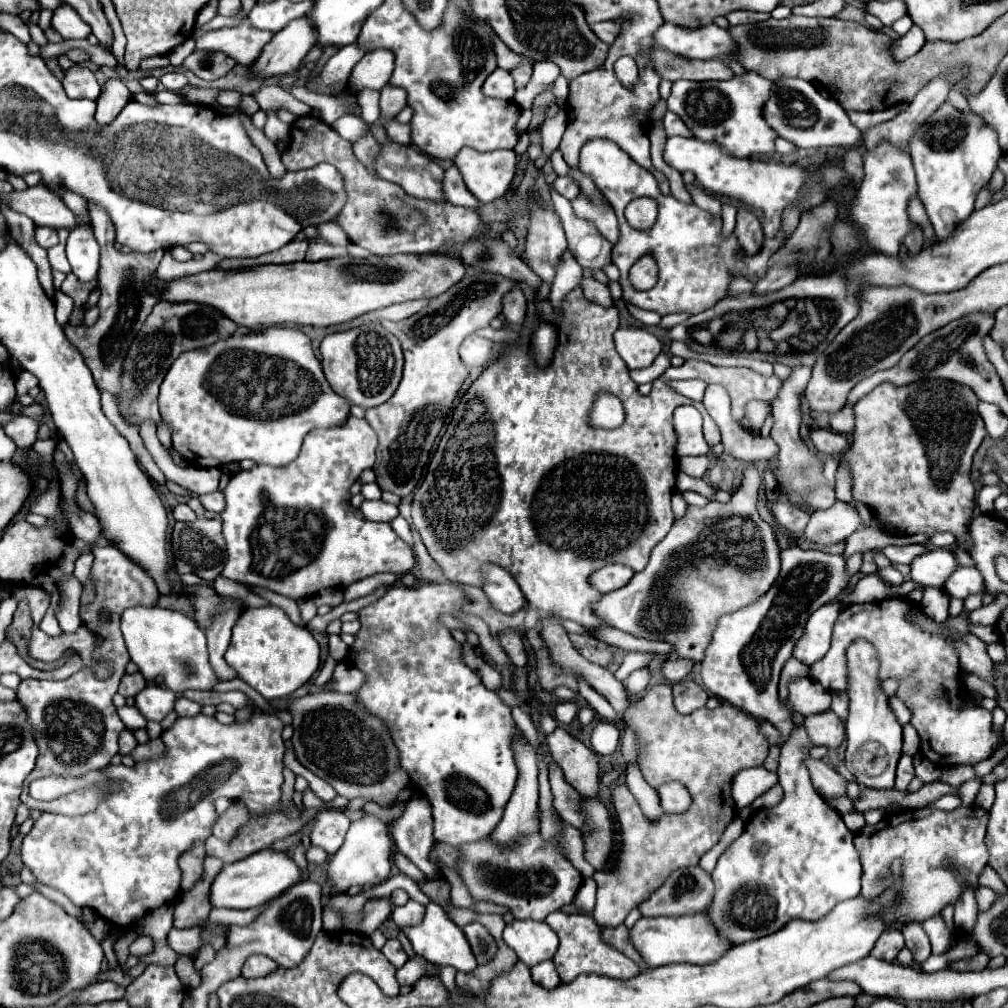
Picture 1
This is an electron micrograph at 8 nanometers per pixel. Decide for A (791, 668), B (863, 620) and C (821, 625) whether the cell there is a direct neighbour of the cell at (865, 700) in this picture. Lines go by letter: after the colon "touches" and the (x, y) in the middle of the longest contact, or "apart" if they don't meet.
A: apart
B: touches (876, 657)
C: apart

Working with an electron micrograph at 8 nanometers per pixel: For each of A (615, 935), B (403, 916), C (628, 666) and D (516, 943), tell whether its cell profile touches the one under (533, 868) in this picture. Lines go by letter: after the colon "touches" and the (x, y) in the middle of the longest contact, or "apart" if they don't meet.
A: apart
B: apart
C: apart
D: touches (530, 919)

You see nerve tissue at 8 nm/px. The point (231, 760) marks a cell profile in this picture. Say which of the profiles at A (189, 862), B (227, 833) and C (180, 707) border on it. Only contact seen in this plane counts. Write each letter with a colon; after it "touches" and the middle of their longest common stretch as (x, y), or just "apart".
A: touches (179, 859)
B: touches (243, 804)
C: touches (190, 715)

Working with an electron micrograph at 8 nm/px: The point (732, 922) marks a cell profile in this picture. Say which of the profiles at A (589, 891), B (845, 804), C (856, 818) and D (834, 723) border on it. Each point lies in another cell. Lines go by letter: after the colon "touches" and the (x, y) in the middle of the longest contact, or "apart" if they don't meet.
A: apart
B: touches (831, 807)
C: touches (846, 825)
D: touches (807, 735)

